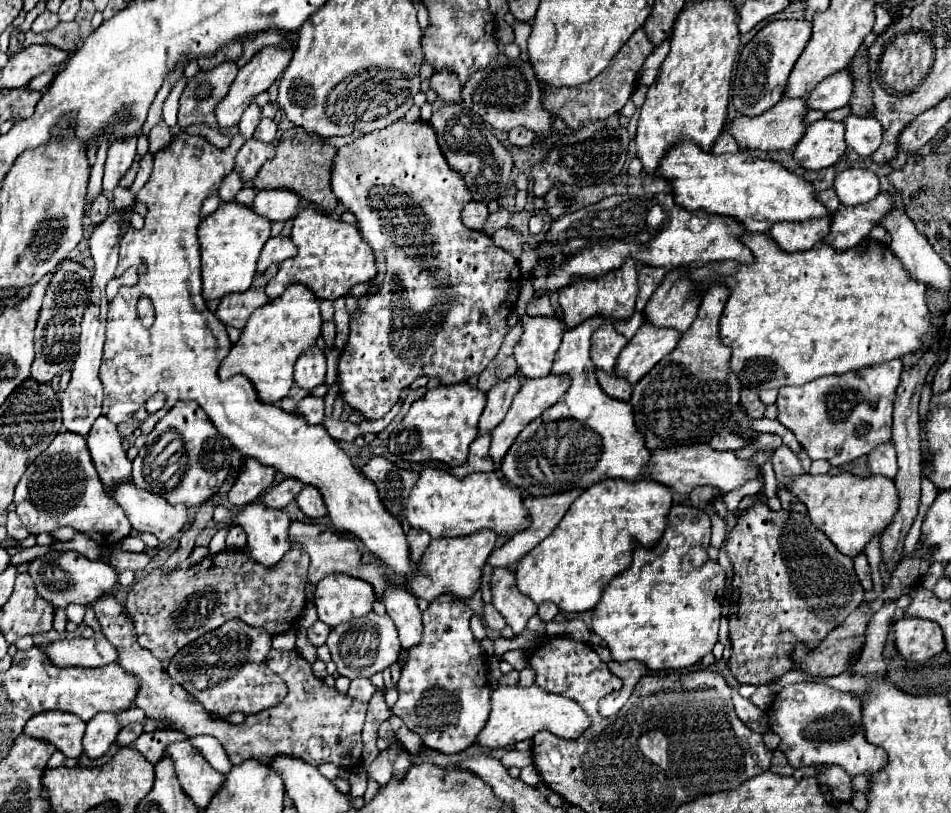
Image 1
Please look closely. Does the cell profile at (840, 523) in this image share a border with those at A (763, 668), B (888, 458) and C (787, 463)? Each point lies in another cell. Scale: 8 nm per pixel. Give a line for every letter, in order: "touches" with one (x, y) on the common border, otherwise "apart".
A: touches (827, 536)
B: touches (882, 475)
C: touches (793, 476)

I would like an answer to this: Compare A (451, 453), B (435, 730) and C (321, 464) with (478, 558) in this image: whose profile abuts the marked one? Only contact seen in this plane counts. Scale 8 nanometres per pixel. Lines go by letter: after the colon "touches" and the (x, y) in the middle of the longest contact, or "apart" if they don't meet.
A: apart
B: touches (437, 596)
C: touches (414, 573)

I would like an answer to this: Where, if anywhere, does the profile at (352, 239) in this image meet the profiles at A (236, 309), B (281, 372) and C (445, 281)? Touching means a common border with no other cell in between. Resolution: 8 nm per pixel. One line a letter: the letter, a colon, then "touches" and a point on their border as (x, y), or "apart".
A: touches (270, 280)
B: touches (298, 283)
C: touches (372, 252)

